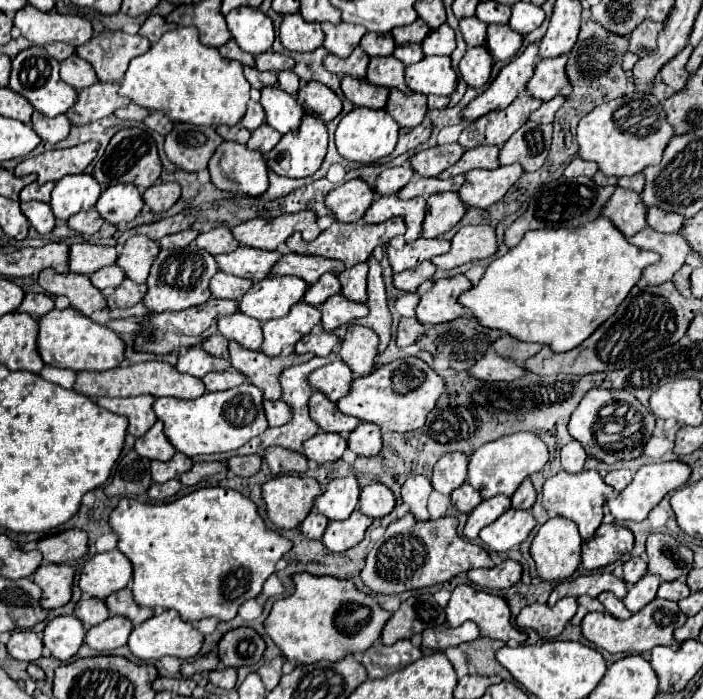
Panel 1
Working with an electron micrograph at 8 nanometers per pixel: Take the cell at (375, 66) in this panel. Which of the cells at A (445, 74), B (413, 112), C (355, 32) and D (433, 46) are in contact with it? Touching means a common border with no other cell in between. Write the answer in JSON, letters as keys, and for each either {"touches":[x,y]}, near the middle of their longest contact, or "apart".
{"A":{"touches":[405,80]},"B":{"touches":[400,90]},"C":"apart","D":"apart"}

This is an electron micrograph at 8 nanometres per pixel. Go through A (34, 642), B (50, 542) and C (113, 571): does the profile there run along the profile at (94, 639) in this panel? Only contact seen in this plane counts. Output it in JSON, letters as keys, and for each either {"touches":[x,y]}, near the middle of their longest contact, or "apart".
{"A":"apart","B":"apart","C":"apart"}

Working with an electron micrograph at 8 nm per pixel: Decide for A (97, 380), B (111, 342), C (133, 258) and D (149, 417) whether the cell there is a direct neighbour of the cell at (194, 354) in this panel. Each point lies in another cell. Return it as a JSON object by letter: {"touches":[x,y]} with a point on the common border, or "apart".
{"A":{"touches":[186,373]},"B":"apart","C":"apart","D":"apart"}

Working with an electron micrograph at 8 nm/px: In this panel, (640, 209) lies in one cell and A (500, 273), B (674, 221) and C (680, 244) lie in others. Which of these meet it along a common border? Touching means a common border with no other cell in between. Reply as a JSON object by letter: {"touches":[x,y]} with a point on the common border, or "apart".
{"A":{"touches":[615,226]},"B":{"touches":[646,217]},"C":{"touches":[637,231]}}

